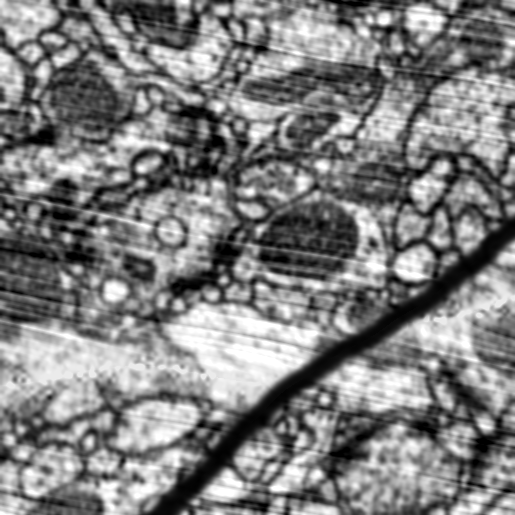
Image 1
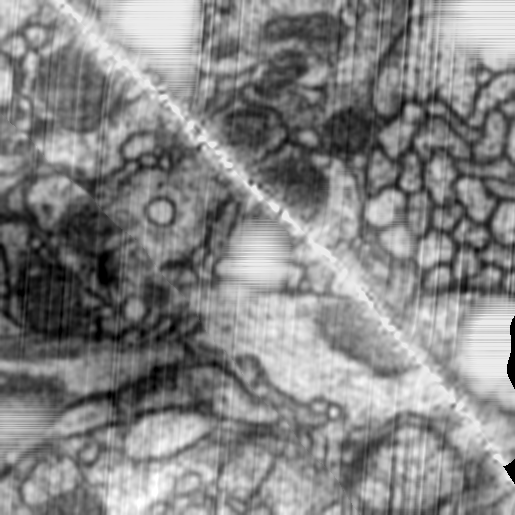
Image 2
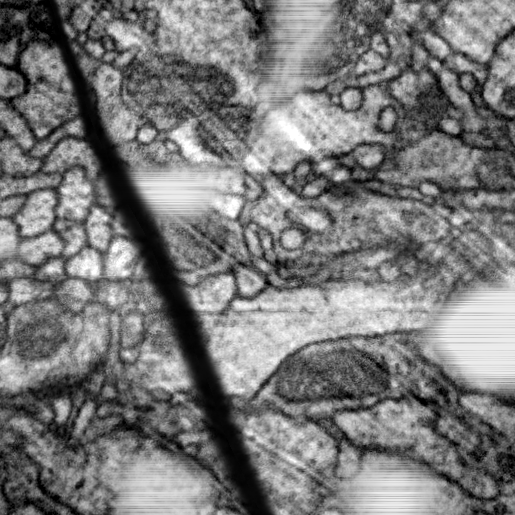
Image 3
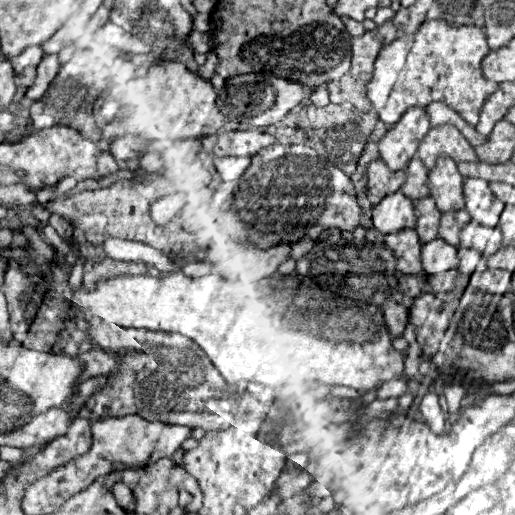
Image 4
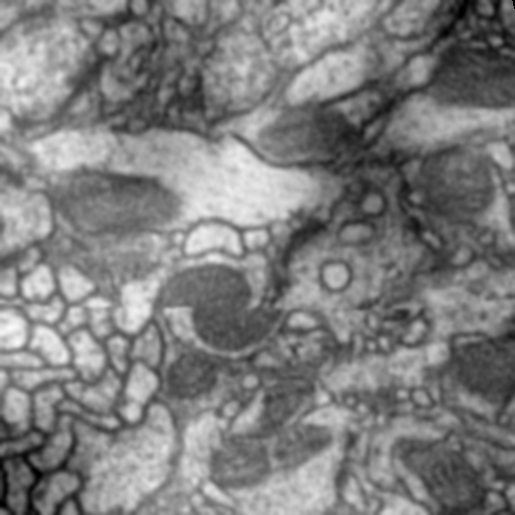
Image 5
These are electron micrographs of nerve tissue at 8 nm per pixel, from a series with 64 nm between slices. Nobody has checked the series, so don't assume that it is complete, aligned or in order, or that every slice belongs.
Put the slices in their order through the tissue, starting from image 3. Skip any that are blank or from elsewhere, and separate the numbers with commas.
3, 4, 5, 1, 2

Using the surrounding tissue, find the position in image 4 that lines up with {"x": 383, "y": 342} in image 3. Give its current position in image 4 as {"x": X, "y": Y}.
{"x": 136, "y": 358}

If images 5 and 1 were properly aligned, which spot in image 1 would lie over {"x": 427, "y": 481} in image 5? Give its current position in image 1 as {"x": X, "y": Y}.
{"x": 172, "y": 12}

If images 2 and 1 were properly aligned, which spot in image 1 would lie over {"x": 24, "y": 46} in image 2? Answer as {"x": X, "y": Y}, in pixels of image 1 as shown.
{"x": 37, "y": 51}

